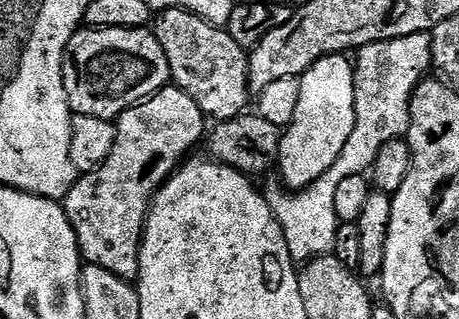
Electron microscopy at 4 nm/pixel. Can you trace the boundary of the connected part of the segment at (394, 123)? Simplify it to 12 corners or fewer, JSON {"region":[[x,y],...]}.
{"region":[[431,33],[362,46],[336,164],[270,209],[296,264],[334,254],[336,188],[371,171],[433,65]]}

